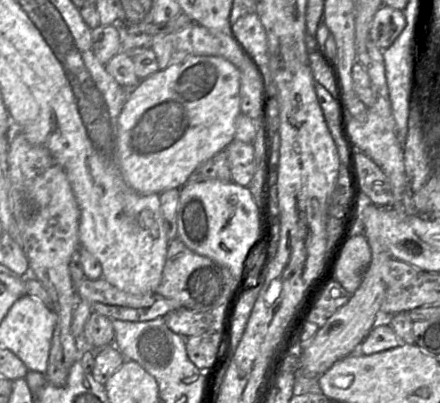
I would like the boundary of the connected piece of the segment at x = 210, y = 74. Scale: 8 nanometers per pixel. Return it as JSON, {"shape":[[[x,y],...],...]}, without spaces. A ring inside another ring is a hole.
{"shape":[[[192,56],[140,81],[135,91],[129,95],[118,118],[118,159],[126,183],[140,195],[161,194],[167,190],[180,189],[199,166],[224,150],[235,139],[235,121],[240,113],[240,72],[230,61],[220,56]]]}

